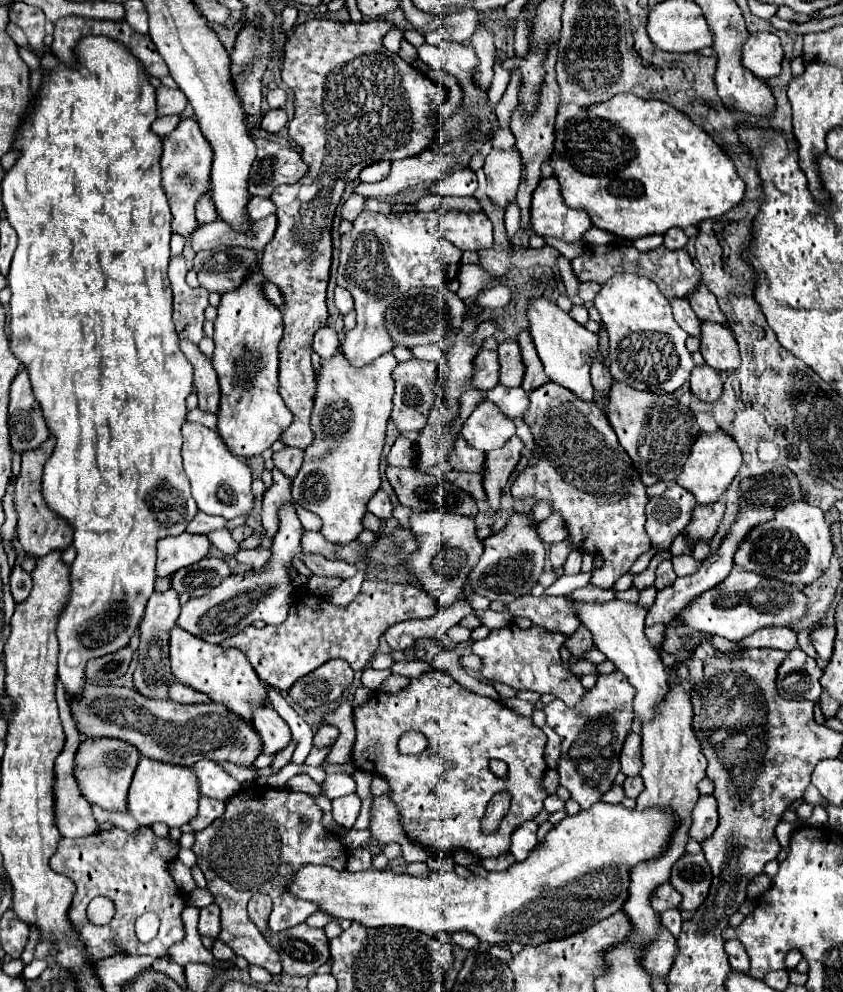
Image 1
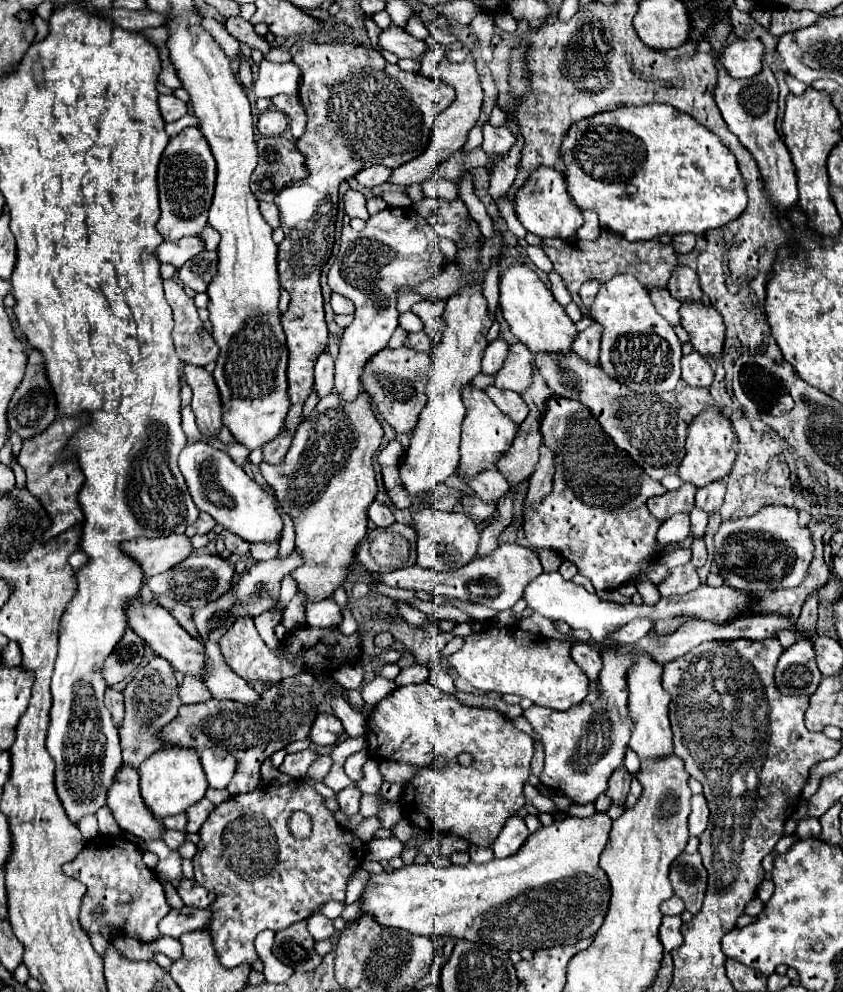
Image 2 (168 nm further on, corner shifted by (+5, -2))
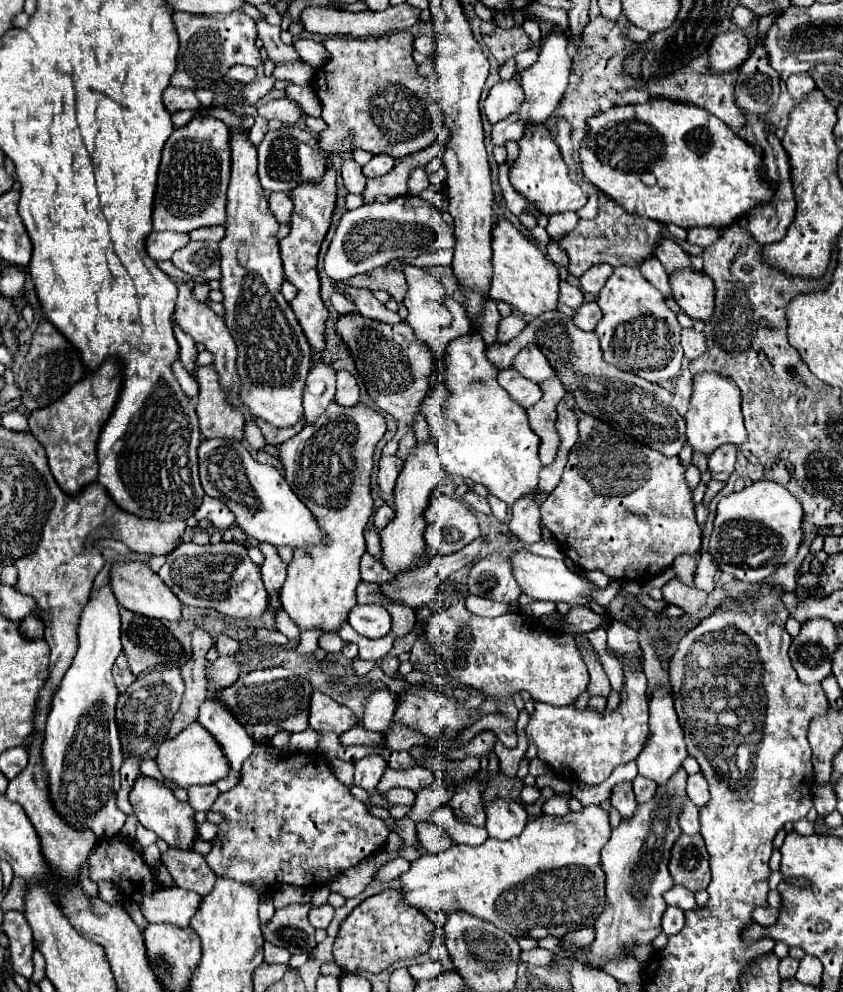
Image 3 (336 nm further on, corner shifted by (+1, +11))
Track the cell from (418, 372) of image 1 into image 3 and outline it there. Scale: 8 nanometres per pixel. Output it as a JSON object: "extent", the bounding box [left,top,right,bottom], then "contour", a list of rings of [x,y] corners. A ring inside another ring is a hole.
{"extent":[336,315,432,425],"contour":[[[342,315],[336,321],[336,333],[346,341],[356,369],[364,379],[368,395],[374,403],[390,413],[400,423],[412,425],[418,405],[428,389],[428,377],[432,367],[432,351],[426,343],[416,339],[416,333],[410,325],[386,325],[382,321],[366,319],[362,315]]]}

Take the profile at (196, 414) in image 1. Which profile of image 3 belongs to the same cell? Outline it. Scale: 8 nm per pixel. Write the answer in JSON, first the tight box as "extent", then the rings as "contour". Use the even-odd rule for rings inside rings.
{"extent":[244,420,268,449],"contour":[[[251,420],[249,422],[245,422],[244,424],[244,441],[248,441],[248,444],[257,449],[263,449],[268,443],[264,439],[260,429],[256,425],[255,420]]]}

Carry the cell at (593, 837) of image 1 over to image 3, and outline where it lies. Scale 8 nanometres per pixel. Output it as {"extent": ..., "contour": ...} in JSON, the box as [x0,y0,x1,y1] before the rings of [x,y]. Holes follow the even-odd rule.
{"extent":[398,805,612,937],"contour":[[[588,805],[580,813],[568,813],[554,819],[540,815],[530,819],[522,835],[510,841],[486,839],[482,845],[452,845],[444,853],[426,853],[412,861],[410,869],[398,877],[402,899],[418,911],[442,911],[444,915],[464,911],[482,921],[494,923],[512,937],[564,937],[580,927],[592,927],[606,905],[606,875],[600,863],[600,851],[612,833],[608,811],[600,805]]]}

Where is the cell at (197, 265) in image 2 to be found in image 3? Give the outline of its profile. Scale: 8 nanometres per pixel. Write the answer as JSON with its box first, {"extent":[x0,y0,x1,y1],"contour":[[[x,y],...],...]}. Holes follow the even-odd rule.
{"extent":[172,241,220,279],"contour":[[[190,241],[172,255],[172,263],[190,277],[220,279],[218,243],[214,241]]]}

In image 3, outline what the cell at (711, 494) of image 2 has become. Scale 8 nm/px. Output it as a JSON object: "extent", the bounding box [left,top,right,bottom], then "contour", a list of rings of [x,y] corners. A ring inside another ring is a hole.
{"extent":[708,445,736,481],"contour":[[[726,445],[714,451],[714,455],[708,457],[708,469],[712,473],[712,479],[716,481],[728,481],[728,477],[734,471],[734,461],[736,461],[736,447]]]}

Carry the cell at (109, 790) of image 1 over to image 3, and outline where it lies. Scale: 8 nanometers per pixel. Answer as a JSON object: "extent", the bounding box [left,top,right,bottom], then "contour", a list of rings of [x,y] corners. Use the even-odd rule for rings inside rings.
{"extent":[130,775,196,849],"contour":[[[140,775],[132,789],[130,789],[130,803],[134,809],[134,815],[138,817],[140,825],[154,831],[162,841],[166,841],[168,847],[182,847],[190,849],[192,841],[196,839],[196,825],[194,825],[194,809],[188,803],[182,803],[174,797],[172,789],[164,783]]]}

